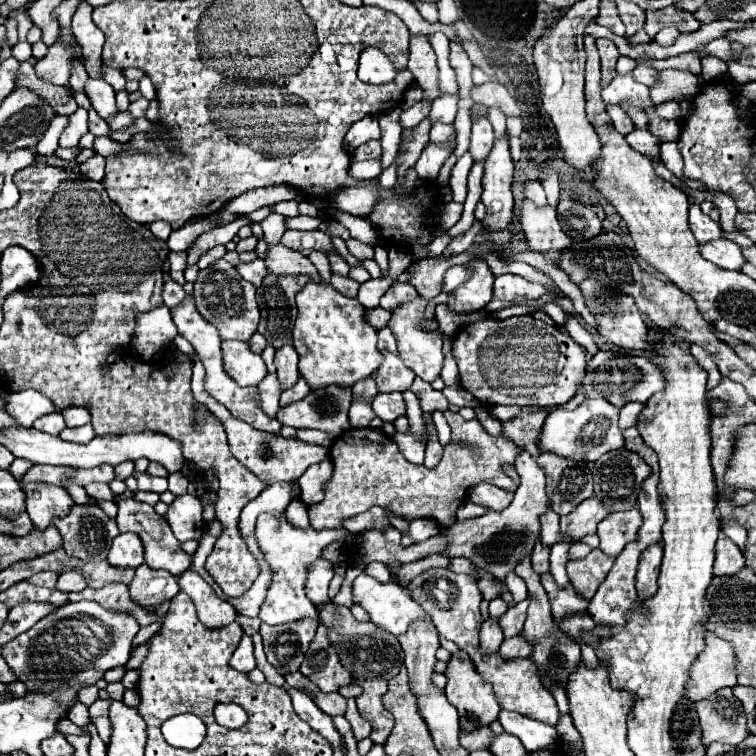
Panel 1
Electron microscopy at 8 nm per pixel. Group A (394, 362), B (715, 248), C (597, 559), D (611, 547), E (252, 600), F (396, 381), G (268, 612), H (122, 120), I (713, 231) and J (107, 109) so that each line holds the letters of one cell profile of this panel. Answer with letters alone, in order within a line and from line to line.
A F
B
C
D
E
G
H
I
J

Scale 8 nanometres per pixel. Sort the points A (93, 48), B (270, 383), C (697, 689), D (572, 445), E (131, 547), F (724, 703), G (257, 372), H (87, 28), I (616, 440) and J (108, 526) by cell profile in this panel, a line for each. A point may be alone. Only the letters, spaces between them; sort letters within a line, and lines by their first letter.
A H
B
C
D I
E
F
G
J

